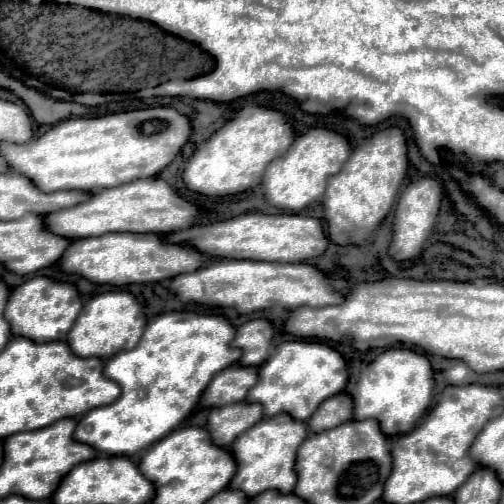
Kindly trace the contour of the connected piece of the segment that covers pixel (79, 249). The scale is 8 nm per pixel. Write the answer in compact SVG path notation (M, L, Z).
M107 233L101 237L75 239L57 261L57 267L63 273L81 275L91 283L113 287L165 281L173 277L173 273L189 273L189 269L197 269L197 265L205 265L205 261L193 257L193 253L185 253L185 249L169 249L169 245L161 245L157 233Z

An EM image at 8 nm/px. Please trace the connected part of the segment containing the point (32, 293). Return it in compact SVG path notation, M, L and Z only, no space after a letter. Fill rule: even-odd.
M33 277L9 293L3 315L15 337L25 337L35 343L49 343L49 341L65 341L79 311L81 299L73 285L63 285L47 277Z

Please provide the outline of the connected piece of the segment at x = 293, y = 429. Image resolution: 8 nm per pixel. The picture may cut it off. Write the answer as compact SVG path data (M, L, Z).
M287 413L269 421L259 421L257 425L253 425L253 429L249 429L249 433L243 433L227 447L229 455L235 461L235 475L231 477L227 489L239 491L247 497L255 497L269 489L275 489L279 493L291 493L297 483L297 475L293 469L297 449L305 437L307 425L303 421L295 421Z

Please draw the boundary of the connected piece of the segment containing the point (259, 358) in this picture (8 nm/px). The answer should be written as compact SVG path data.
M255 319L255 321L247 321L241 327L237 327L237 333L235 333L235 339L231 341L231 347L237 347L243 351L239 365L259 367L271 351L269 349L271 341L273 341L271 323L267 323L263 319Z

